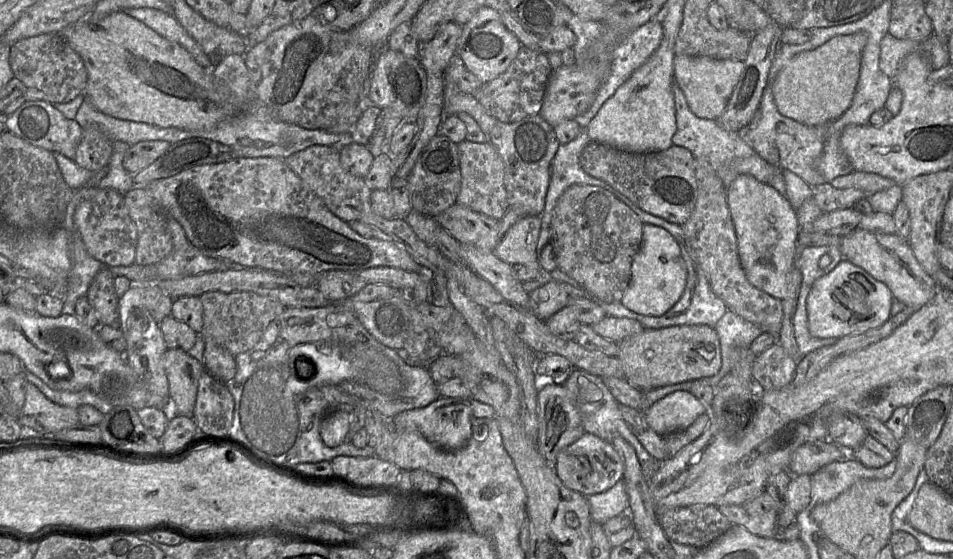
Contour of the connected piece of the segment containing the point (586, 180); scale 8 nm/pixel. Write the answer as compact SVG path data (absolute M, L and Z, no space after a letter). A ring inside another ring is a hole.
M587 129L567 144L560 144L550 164L550 181L541 218L542 226L550 227L554 209L560 196L572 185L595 185L612 193L610 185L587 174L580 165L580 155L590 143Z

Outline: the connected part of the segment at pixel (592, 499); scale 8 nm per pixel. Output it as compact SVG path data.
M623 480L606 492L586 497L593 522L604 524L609 519L628 511L629 501Z

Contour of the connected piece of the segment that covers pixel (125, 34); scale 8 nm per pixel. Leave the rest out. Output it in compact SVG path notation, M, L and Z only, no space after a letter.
M123 11L113 12L98 22L80 20L61 33L84 62L87 85L83 94L104 114L164 128L209 130L224 121L254 113L235 107L228 87L223 82L217 82L212 69L199 65L184 47L164 38Z

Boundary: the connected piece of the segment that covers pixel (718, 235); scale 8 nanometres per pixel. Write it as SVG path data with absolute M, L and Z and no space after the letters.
M695 159L695 173L698 184L697 198L688 220L682 225L691 254L706 275L715 295L726 305L727 311L773 334L778 341L783 319L783 304L752 286L741 266L735 227L727 200L727 187L715 169L706 160Z

